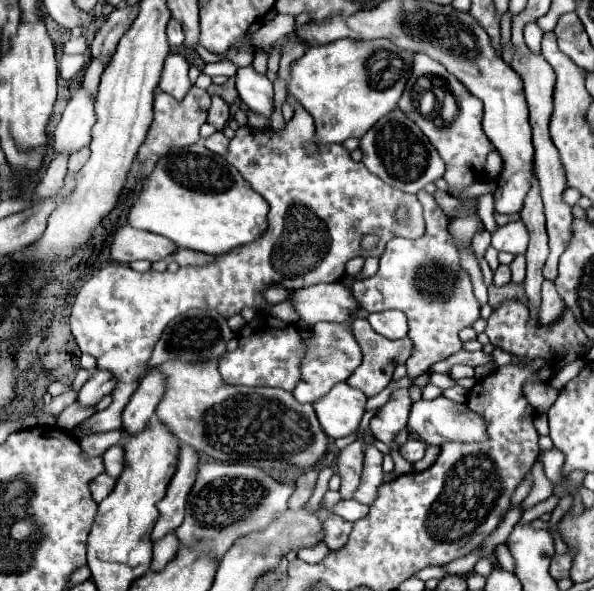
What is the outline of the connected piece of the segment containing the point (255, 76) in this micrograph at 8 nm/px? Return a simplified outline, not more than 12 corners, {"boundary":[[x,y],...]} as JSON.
{"boundary":[[238,68],[236,90],[248,108],[270,116],[274,92],[266,74]]}

